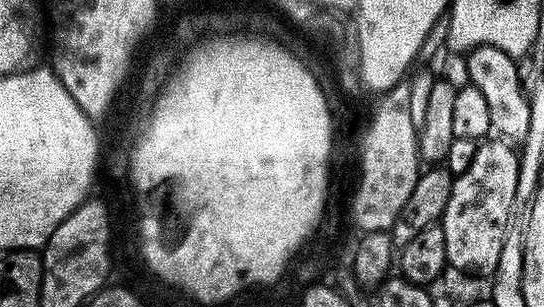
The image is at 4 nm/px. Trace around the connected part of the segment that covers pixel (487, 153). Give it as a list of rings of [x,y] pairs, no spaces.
[[[488,138],[479,143],[472,164],[464,174],[455,177],[452,195],[448,198],[441,218],[444,230],[445,256],[447,265],[476,275],[491,274],[500,260],[500,253],[512,226],[513,210],[516,204],[517,182],[519,178],[519,153],[502,138]]]

